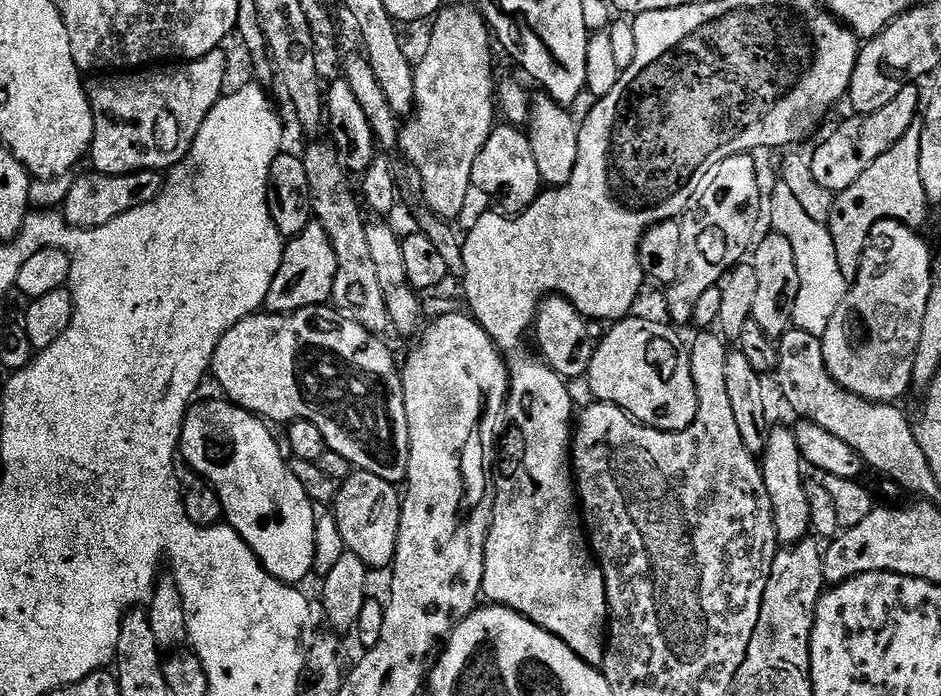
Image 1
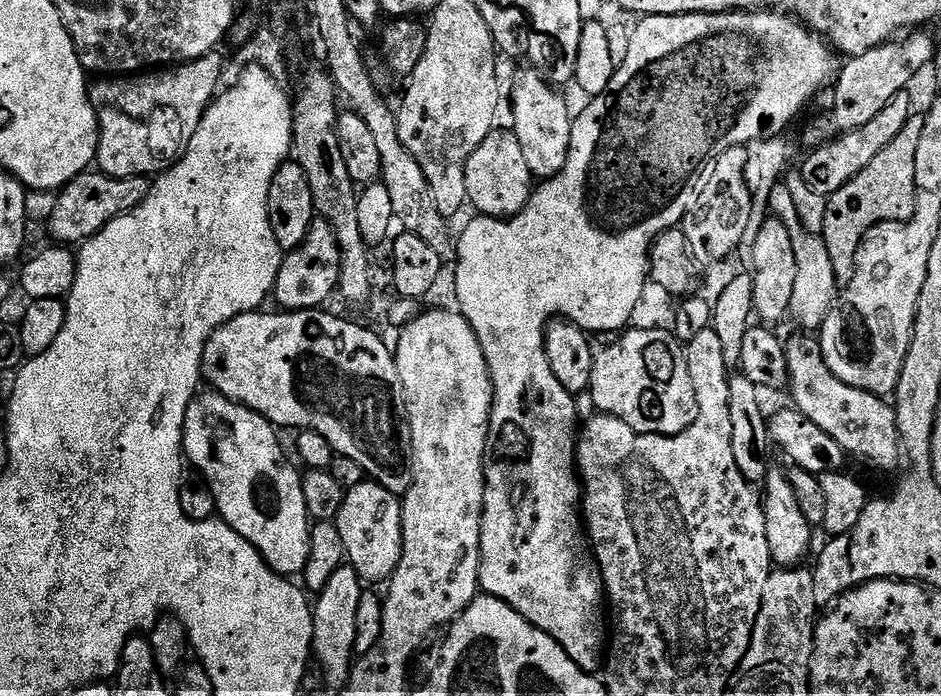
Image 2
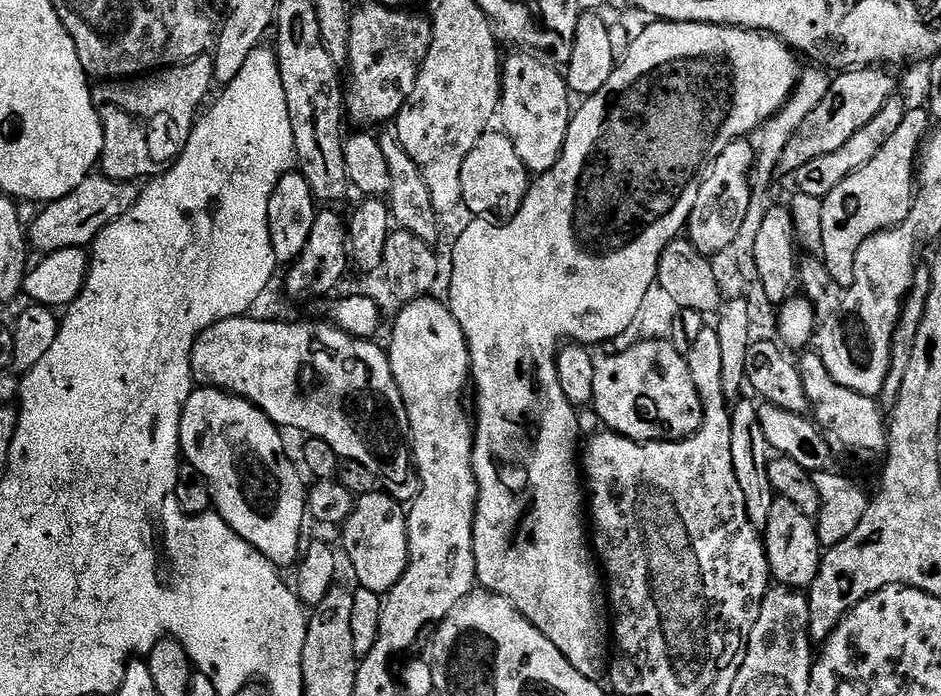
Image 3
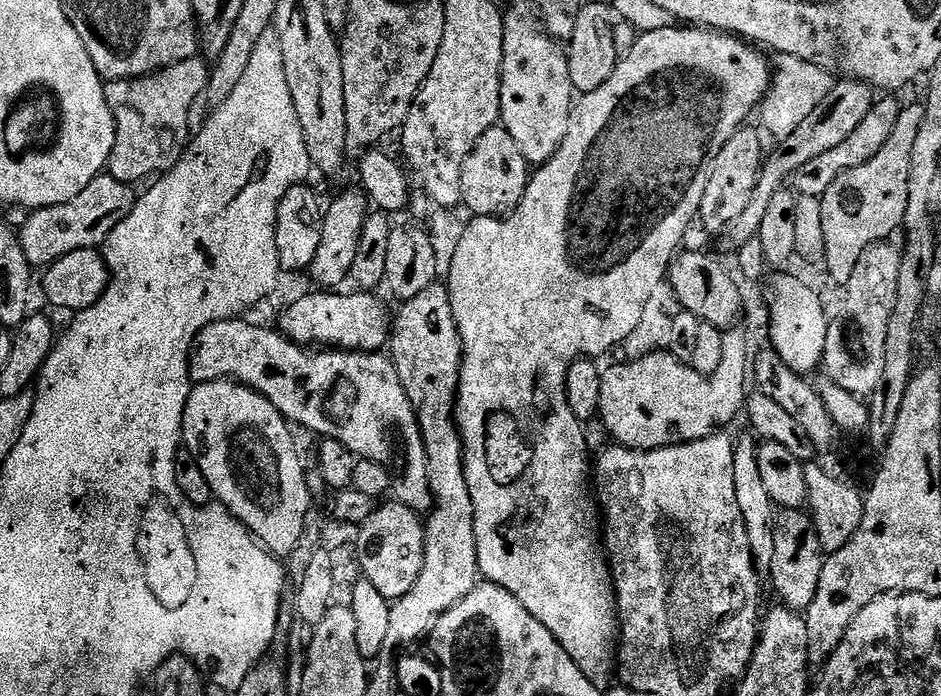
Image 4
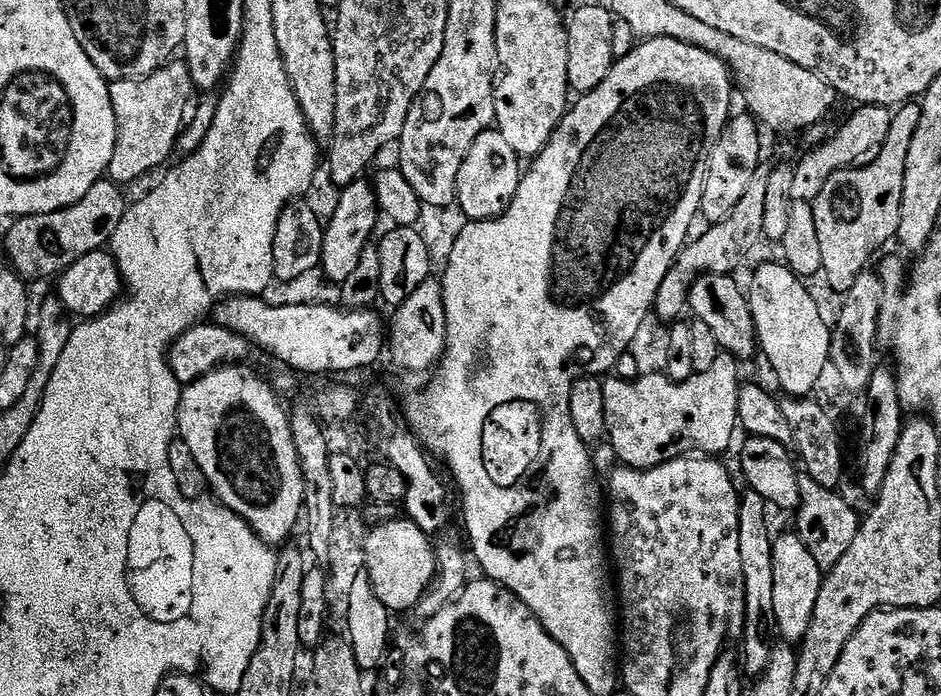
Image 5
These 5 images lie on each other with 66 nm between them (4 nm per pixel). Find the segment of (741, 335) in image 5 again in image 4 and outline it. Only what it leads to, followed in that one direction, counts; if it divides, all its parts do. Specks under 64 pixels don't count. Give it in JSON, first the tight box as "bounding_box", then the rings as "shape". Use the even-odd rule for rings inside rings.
{"bounding_box":[666,252,741,330],"shape":[[[683,252],[673,259],[666,277],[667,283],[672,283],[672,292],[680,303],[679,307],[694,314],[707,327],[708,324],[712,328],[720,328],[719,330],[733,327],[740,316],[741,285],[734,279],[731,271],[728,273],[718,261],[711,260],[706,253]]]}

